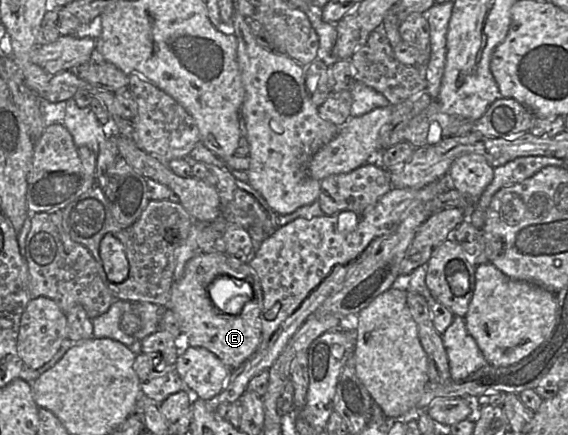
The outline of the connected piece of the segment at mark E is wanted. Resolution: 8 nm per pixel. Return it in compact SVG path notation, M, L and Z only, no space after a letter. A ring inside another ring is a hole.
M214 252L199 253L186 263L182 277L172 283L169 307L166 308L175 313L181 333L187 337L189 346L207 349L233 370L253 355L260 344L263 303L264 293L258 275L249 262L240 261L226 252ZM223 275L248 284L247 291L233 307L233 312L221 312L209 295L210 284Z

